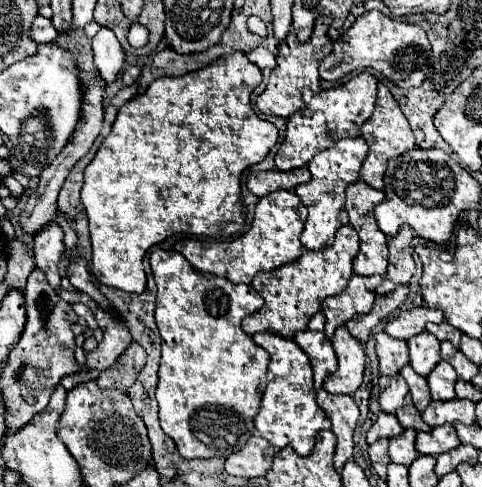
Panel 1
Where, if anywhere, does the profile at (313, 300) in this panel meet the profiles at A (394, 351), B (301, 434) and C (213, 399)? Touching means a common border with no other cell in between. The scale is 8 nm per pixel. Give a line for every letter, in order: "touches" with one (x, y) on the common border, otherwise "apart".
A: apart
B: touches (273, 334)
C: touches (252, 312)

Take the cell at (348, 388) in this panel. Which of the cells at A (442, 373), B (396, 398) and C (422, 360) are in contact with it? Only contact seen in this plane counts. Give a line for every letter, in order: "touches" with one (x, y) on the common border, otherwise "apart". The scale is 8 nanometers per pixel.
A: apart
B: apart
C: apart

